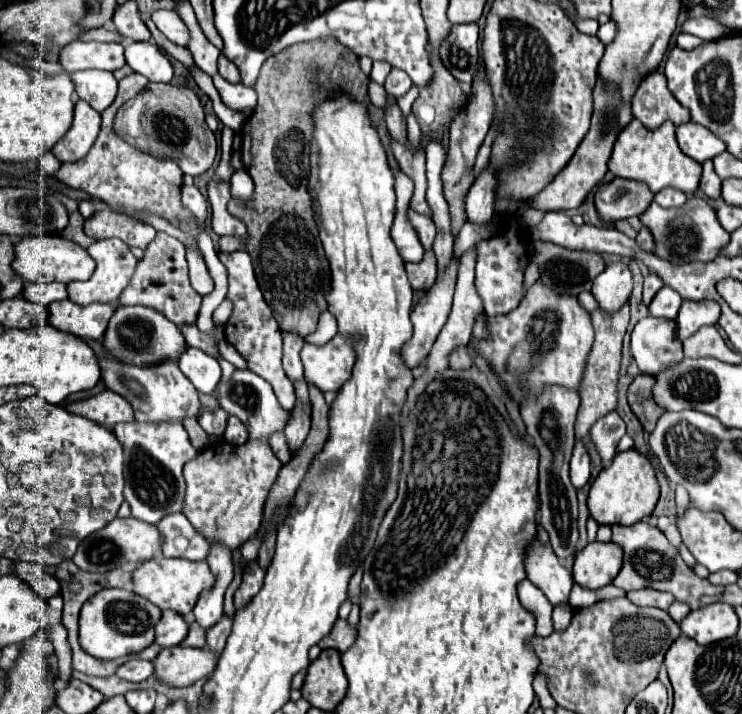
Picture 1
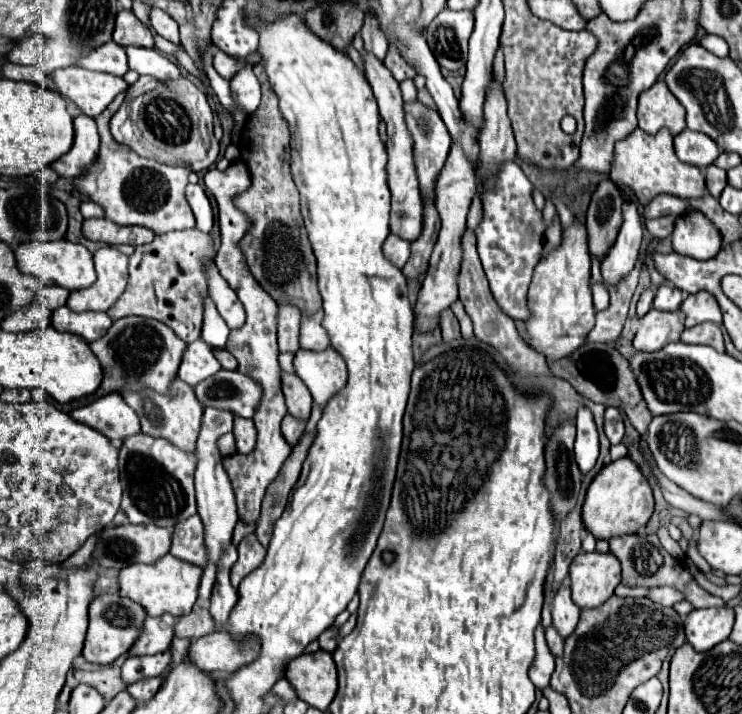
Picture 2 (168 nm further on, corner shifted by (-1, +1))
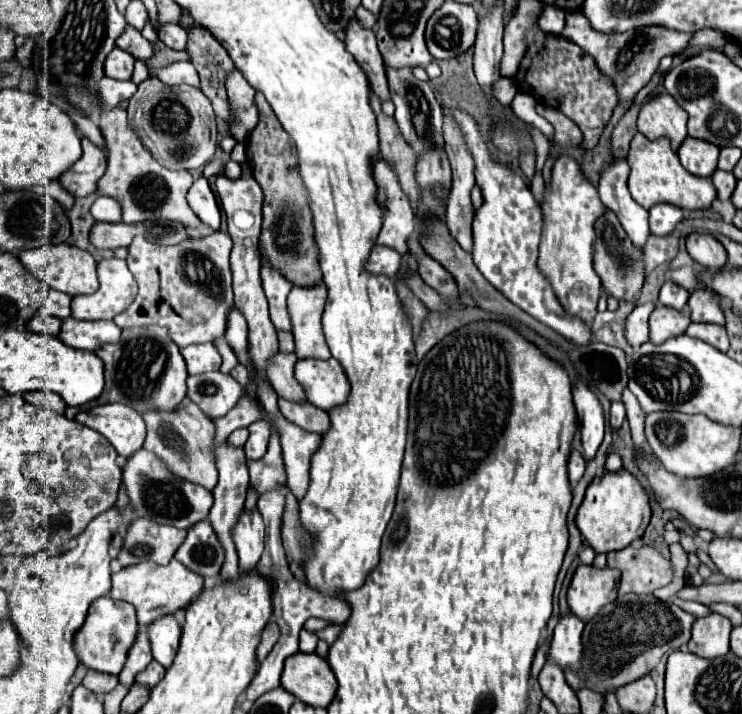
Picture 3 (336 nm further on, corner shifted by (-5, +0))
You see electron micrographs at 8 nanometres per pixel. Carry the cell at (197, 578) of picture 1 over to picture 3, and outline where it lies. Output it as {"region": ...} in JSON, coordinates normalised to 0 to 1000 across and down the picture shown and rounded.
{"region":[[[237,782],[226,793],[216,793],[208,787],[191,787],[181,793],[170,793],[162,801],[151,804],[151,840],[167,840],[181,846],[186,857],[189,874],[202,874],[205,868],[213,868],[224,860],[235,860],[240,854],[251,854],[272,829],[275,810],[259,801],[256,796],[248,796]]]}

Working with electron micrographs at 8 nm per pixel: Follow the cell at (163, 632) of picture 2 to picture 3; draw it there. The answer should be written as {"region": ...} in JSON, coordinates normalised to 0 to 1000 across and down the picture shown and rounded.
{"region":[[[189,874],[183,899],[175,908],[170,930],[162,941],[162,955],[164,958],[181,958],[181,947],[186,941],[191,941],[202,927],[205,927],[205,908],[202,908],[202,894],[199,894],[199,877]]]}

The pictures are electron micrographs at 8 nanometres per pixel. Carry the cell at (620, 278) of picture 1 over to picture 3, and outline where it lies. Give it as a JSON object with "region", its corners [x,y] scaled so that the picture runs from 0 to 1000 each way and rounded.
{"region":[[[833,224],[822,230],[819,235],[814,235],[809,246],[809,258],[806,258],[806,272],[811,286],[827,294],[838,319],[849,331],[852,342],[860,350],[865,350],[876,331],[873,294],[868,294],[863,286],[852,280],[849,266],[844,261],[846,241],[849,241],[849,232],[844,230],[844,224]]]}

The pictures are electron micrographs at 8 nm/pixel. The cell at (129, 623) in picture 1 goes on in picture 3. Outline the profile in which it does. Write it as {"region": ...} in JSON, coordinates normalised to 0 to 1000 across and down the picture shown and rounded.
{"region":[[[140,835],[121,846],[116,874],[111,877],[111,885],[100,891],[100,908],[105,908],[105,922],[119,936],[146,944],[162,944],[170,924],[170,913],[178,905],[183,885],[183,852],[173,843],[154,843],[151,838]]]}

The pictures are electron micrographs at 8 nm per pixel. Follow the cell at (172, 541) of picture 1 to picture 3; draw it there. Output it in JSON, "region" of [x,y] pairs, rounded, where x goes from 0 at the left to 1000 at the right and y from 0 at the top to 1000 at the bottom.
{"region":[[[270,728],[253,742],[253,751],[240,768],[235,782],[248,787],[251,796],[256,796],[259,801],[275,810],[291,807],[296,801],[302,773],[280,728]]]}

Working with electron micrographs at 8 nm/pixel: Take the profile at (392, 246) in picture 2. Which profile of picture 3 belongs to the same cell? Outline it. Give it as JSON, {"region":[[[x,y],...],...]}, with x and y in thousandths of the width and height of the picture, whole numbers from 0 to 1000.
{"region":[[[504,345],[499,353],[499,364],[493,367],[493,378],[504,384],[520,384],[531,389],[542,375],[542,356],[523,345]]]}

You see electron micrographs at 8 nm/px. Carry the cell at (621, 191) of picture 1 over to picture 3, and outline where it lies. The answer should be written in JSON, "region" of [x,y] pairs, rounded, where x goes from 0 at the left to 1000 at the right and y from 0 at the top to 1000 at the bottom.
{"region":[[[814,294],[814,300],[803,308],[801,314],[801,322],[803,322],[803,339],[801,339],[801,378],[806,381],[809,392],[811,392],[811,401],[819,412],[830,415],[833,420],[854,420],[857,412],[863,409],[865,403],[865,395],[868,395],[868,375],[865,375],[865,353],[860,353],[841,319],[836,317],[830,300],[825,294]]]}

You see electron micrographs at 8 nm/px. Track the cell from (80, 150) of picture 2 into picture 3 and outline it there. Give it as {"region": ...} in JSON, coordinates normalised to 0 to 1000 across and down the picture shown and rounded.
{"region":[[[111,193],[111,218],[89,241],[81,244],[81,258],[100,275],[129,269],[129,255],[143,238],[143,216],[137,207]]]}

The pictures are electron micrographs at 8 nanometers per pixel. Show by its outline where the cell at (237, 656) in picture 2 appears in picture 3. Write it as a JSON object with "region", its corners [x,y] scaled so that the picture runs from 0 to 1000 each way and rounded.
{"region":[[[361,871],[358,880],[350,888],[350,902],[345,908],[345,924],[348,927],[353,927],[364,916],[367,905],[372,902],[372,896],[375,896],[375,877],[369,871]]]}

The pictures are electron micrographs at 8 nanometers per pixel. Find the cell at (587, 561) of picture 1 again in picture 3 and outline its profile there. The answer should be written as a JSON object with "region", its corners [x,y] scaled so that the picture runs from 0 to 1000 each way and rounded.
{"region":[[[782,790],[765,824],[765,849],[787,871],[833,835],[836,801],[830,796],[803,796]]]}

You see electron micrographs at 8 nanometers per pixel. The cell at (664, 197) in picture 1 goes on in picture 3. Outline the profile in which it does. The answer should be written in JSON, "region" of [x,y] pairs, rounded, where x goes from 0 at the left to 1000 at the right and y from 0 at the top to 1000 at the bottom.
{"region":[[[906,286],[879,289],[876,291],[876,325],[884,331],[903,328],[919,305],[922,305],[919,291],[908,291]]]}

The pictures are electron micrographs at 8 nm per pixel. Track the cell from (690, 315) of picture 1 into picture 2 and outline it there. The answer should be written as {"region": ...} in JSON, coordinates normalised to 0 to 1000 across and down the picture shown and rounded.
{"region":[[[954,408],[927,413],[919,422],[916,433],[925,438],[925,458],[935,458],[935,455],[949,452],[949,450],[960,450],[965,455],[973,452],[970,430],[968,430],[962,413],[957,413]]]}

